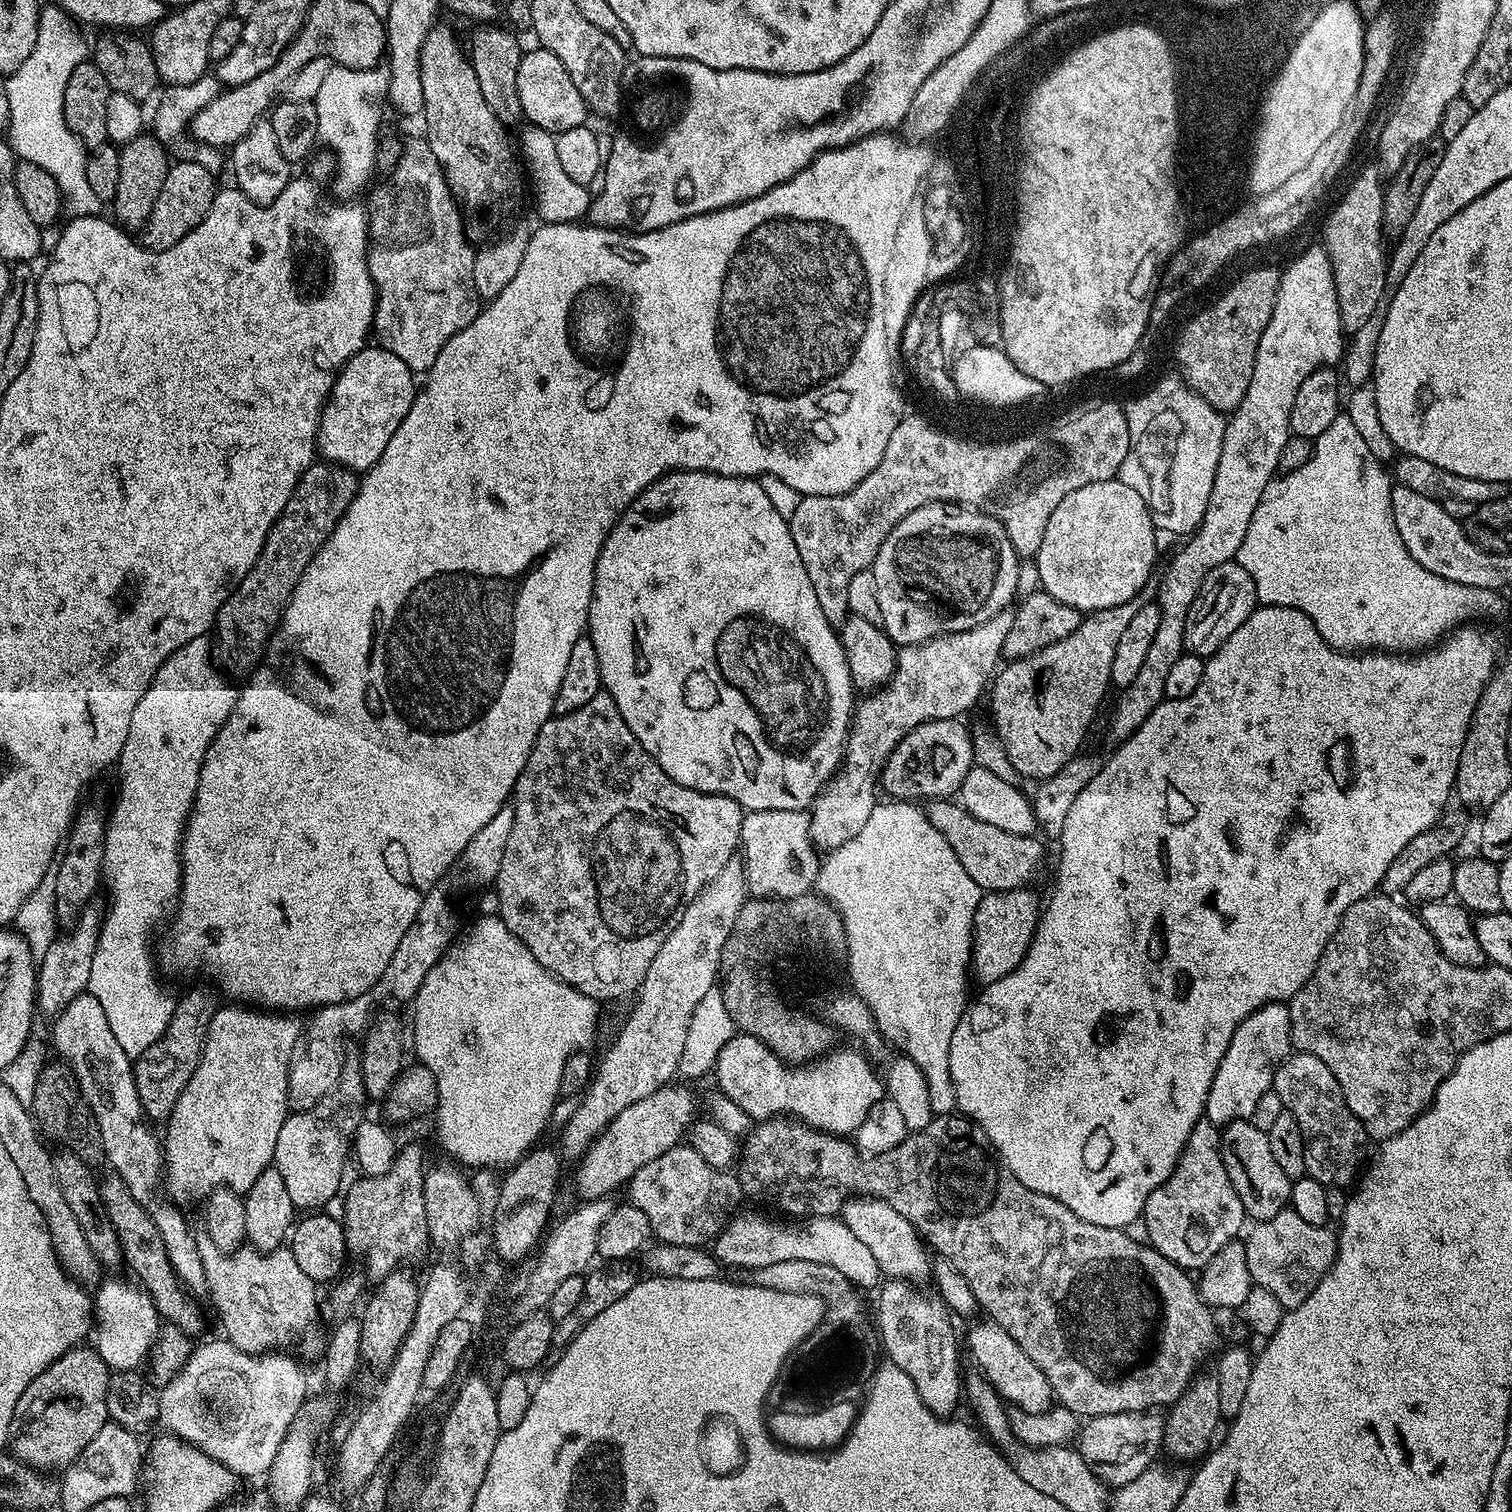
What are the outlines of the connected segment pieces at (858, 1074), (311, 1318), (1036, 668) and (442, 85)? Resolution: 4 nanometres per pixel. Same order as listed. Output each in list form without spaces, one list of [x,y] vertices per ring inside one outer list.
[[[733,1034],[716,1059],[718,1092],[744,1110],[753,1122],[788,1118],[832,1135],[850,1136],[868,1110],[885,1099],[885,1083],[871,1064],[854,1050],[833,1049],[819,1060],[793,1066],[778,1059],[758,1038]]]
[[[203,1230],[197,1231],[195,1237],[198,1254],[202,1254],[202,1270],[206,1270],[207,1295],[212,1296],[212,1304],[216,1307],[216,1314],[220,1318],[221,1326],[224,1327],[223,1335],[235,1348],[253,1354],[267,1354],[273,1350],[288,1350],[291,1349],[291,1344],[298,1343],[315,1326],[316,1315],[319,1317],[322,1312],[321,1305],[319,1303],[316,1305],[318,1285],[316,1281],[306,1278],[306,1273],[298,1267],[298,1262],[294,1262],[294,1254],[287,1247],[275,1248],[273,1252],[258,1252],[251,1246],[241,1246],[235,1252],[226,1254],[222,1250],[218,1250],[218,1246],[214,1246],[214,1242],[210,1242],[210,1234],[206,1234]]]
[[[1139,599],[1127,600],[1118,606],[1087,613],[1078,630],[1070,634],[1070,638],[1062,638],[1062,642],[1054,642],[1038,650],[1033,656],[1005,663],[995,673],[990,684],[990,696],[992,692],[990,720],[1006,754],[1009,755],[1010,762],[1014,764],[1014,769],[1025,781],[1046,780],[1081,755],[1080,747],[1083,746],[1084,739],[1087,738],[1088,731],[1096,720],[1096,711],[1099,710],[1100,703],[1103,702],[1104,695],[1112,684],[1114,649],[1117,648],[1128,623],[1134,619],[1134,614],[1138,614],[1140,606]]]
[[[438,22],[430,30],[430,34],[426,34],[426,40],[422,42],[420,51],[420,73],[424,99],[423,135],[434,158],[438,158],[440,169],[443,170],[448,186],[460,205],[469,241],[487,241],[493,235],[491,232],[499,226],[500,219],[508,208],[508,199],[516,192],[516,179],[521,179],[522,176],[522,168],[518,163],[513,141],[512,144],[508,141],[508,136],[504,133],[507,132],[506,126],[501,120],[494,118],[494,110],[486,106],[486,98],[482,98],[482,90],[478,86],[478,74],[474,74],[469,53],[465,49],[464,52],[460,49],[460,40],[450,25]]]

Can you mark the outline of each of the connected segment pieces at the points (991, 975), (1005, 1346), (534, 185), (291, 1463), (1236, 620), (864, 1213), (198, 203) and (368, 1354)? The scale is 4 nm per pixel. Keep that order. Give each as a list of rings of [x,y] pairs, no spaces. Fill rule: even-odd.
[[[1031,887],[1015,888],[1013,892],[984,892],[978,902],[978,910],[974,910],[974,926],[972,927],[972,963],[971,975],[977,985],[993,984],[998,978],[1006,978],[1022,962],[1026,950],[1030,946],[1032,936],[1036,933],[1036,924],[1040,920],[1042,900],[1032,893]]]
[[[980,1318],[976,1325],[968,1332],[968,1350],[976,1362],[979,1375],[987,1380],[1000,1399],[1012,1405],[1021,1412],[1047,1412],[1053,1407],[1054,1397],[1050,1382],[1046,1382],[1046,1374],[1030,1362],[1026,1350],[1010,1338],[1010,1334],[1002,1326],[998,1326],[993,1320]]]
[[[527,125],[518,148],[524,165],[525,177],[530,180],[534,208],[541,223],[569,224],[581,221],[591,208],[592,194],[585,185],[575,182],[559,161],[556,136],[541,127]]]
[[[309,1398],[294,1414],[294,1422],[290,1422],[290,1430],[286,1430],[286,1438],[282,1438],[282,1446],[278,1446],[278,1454],[274,1454],[274,1462],[266,1473],[266,1491],[277,1509],[299,1509],[300,1505],[313,1495],[312,1471],[316,1468],[316,1443],[327,1433],[334,1421],[332,1408],[324,1400]]]
[[[1228,560],[1222,566],[1214,566],[1210,574],[1202,582],[1194,602],[1190,606],[1190,614],[1186,618],[1184,631],[1185,653],[1193,656],[1211,658],[1224,645],[1226,638],[1250,618],[1250,614],[1258,607],[1254,578],[1242,570],[1242,566],[1235,560]]]
[[[854,1196],[845,1200],[842,1219],[846,1226],[850,1226],[850,1231],[869,1248],[870,1254],[874,1254],[885,1277],[909,1282],[924,1282],[920,1280],[929,1279],[929,1249],[914,1225],[902,1218],[902,1214],[894,1210],[894,1206],[884,1200],[876,1200],[873,1196]]]
[[[180,160],[173,163],[166,174],[166,182],[162,182],[162,190],[154,202],[154,210],[150,210],[150,218],[142,229],[143,247],[151,252],[170,250],[174,242],[182,242],[206,214],[210,214],[210,206],[218,191],[217,177],[204,166],[198,166],[193,160]]]
[[[401,1266],[392,1271],[382,1281],[377,1283],[377,1288],[370,1300],[363,1305],[364,1314],[360,1316],[360,1361],[364,1368],[377,1374],[388,1371],[397,1350],[413,1324],[414,1314],[417,1312],[417,1302],[420,1297],[419,1281],[409,1267]]]

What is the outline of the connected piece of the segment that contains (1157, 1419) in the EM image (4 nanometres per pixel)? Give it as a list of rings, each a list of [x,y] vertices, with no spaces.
[[[1156,1410],[1123,1412],[1093,1416],[1088,1424],[1079,1429],[1078,1451],[1080,1457],[1094,1470],[1099,1480],[1109,1486],[1124,1485],[1134,1481],[1143,1471],[1157,1463],[1156,1455],[1161,1455],[1164,1447],[1165,1417]]]

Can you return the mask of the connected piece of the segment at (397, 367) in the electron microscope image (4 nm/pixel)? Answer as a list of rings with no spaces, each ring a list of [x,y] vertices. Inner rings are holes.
[[[365,346],[350,358],[337,376],[328,401],[320,412],[316,435],[319,455],[327,463],[340,464],[351,472],[363,474],[382,458],[386,442],[394,438],[394,430],[406,418],[418,391],[414,374],[390,350],[379,346]]]

